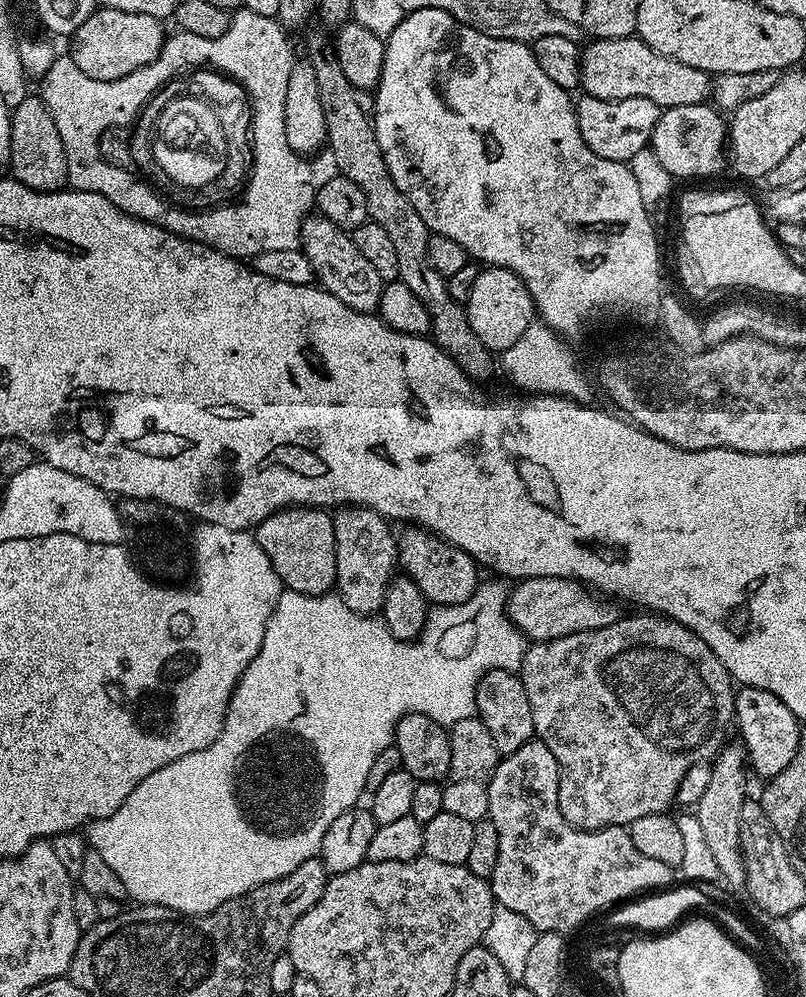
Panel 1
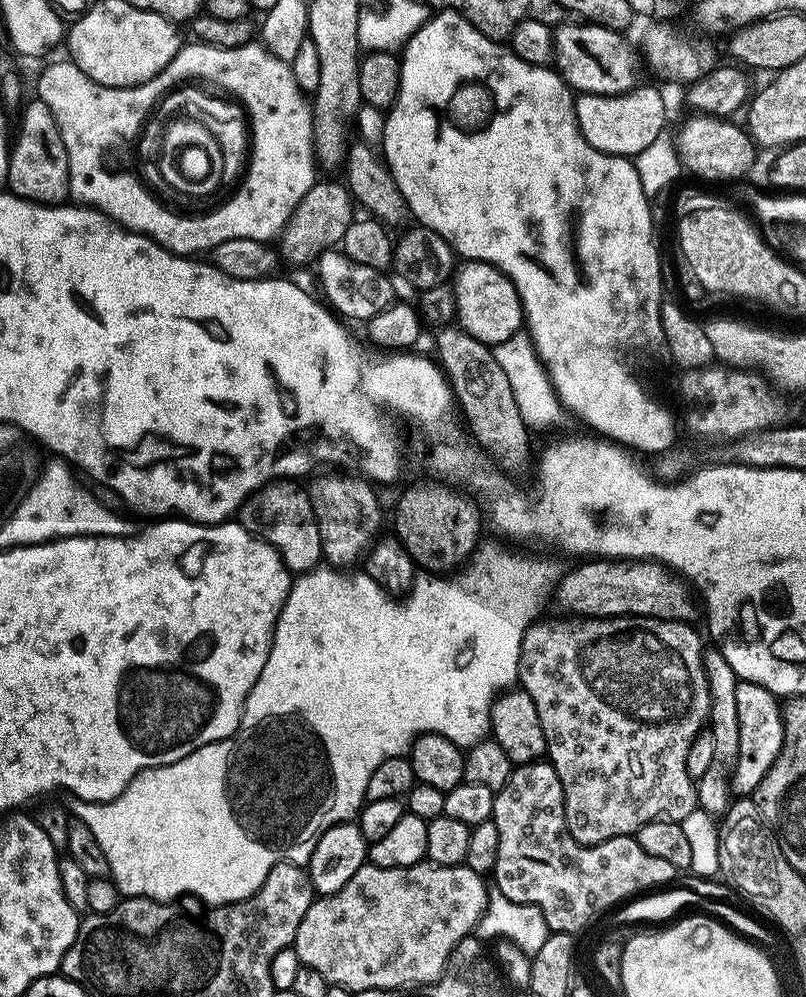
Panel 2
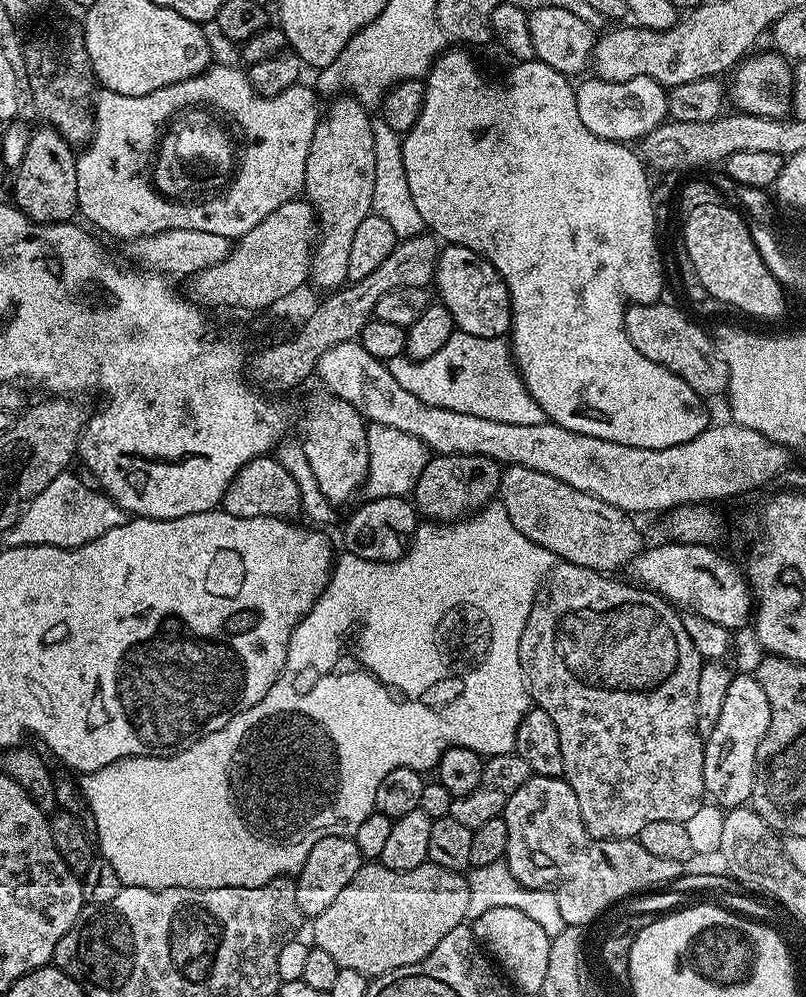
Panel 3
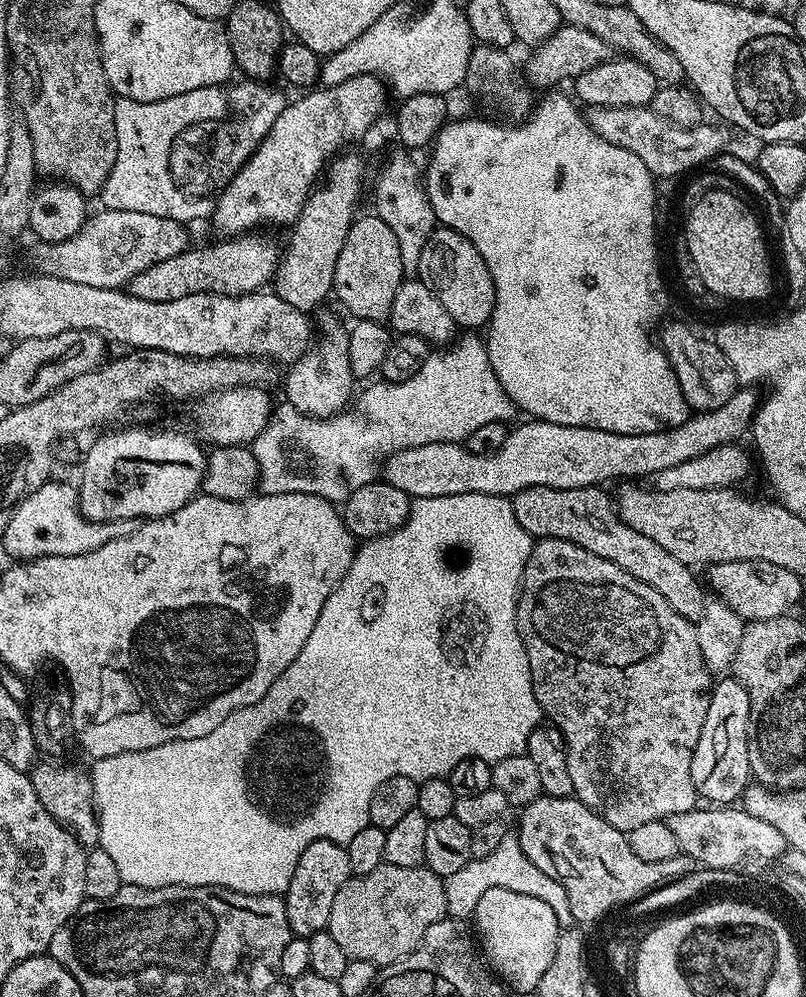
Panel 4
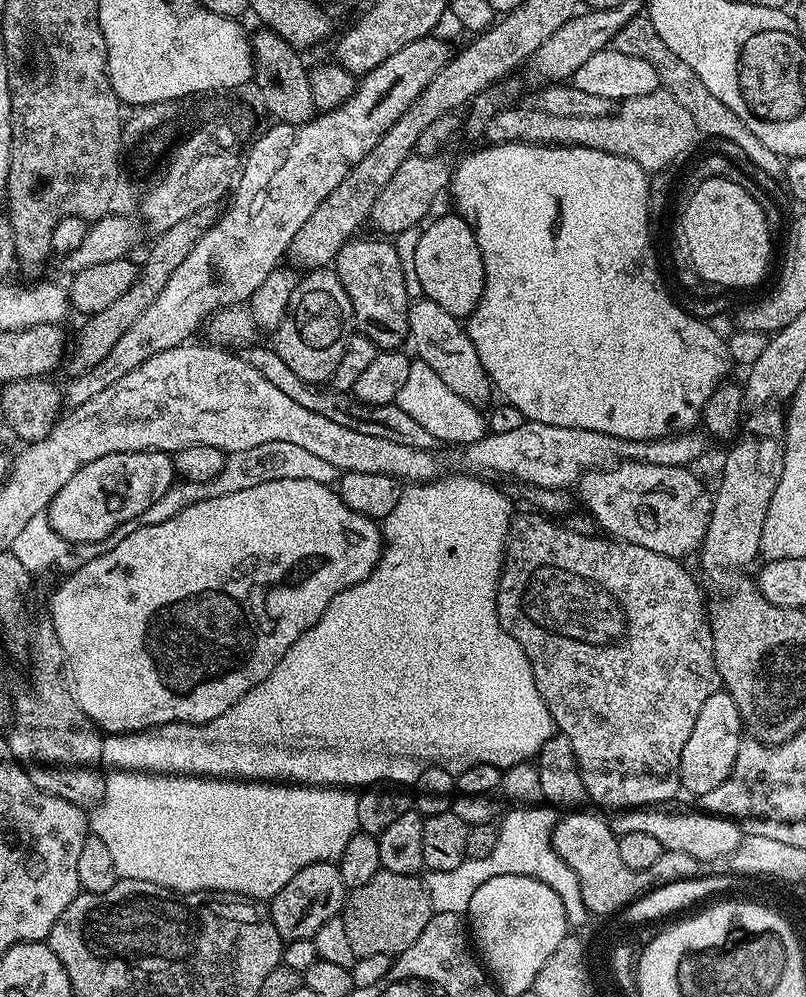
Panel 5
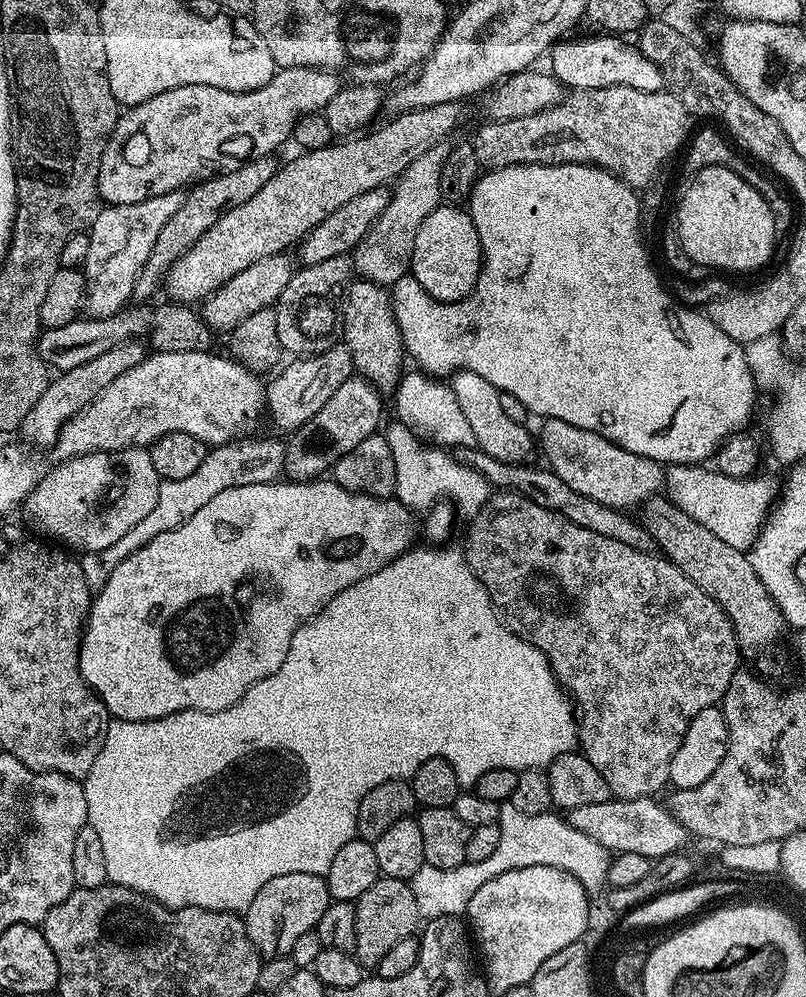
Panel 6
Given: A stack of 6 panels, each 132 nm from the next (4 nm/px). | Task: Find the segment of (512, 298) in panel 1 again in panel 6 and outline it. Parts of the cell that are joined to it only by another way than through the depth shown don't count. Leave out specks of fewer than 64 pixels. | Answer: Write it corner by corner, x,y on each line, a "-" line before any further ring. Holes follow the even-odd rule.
441,206
435,208
426,218
426,222
422,222
422,226
418,226
418,238
414,238
410,275
422,286
422,290
426,290
426,294
430,294
434,299
441,300
444,304
452,304
455,300
465,300
478,282
481,263
478,230
474,230
472,217
463,207

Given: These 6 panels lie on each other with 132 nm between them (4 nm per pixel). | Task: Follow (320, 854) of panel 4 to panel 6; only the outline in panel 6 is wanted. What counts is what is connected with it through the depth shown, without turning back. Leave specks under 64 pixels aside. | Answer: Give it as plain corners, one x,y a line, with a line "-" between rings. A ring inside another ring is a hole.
301,872
282,874
278,878
270,878
270,882
266,882
266,886
262,886
258,894
254,894
254,902
250,902
242,919
250,942
261,957
288,956
294,942
298,942
298,937
315,929
318,918
326,914
329,903
328,882
325,877

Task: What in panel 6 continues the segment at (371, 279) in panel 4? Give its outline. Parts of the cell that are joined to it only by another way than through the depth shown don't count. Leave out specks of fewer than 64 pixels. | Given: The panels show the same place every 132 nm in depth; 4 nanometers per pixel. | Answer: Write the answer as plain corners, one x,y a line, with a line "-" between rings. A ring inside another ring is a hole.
363,278
349,283
342,301
342,343
350,350
355,375
372,381
384,394
399,389
400,378
406,371
406,353
392,313
392,298
385,285

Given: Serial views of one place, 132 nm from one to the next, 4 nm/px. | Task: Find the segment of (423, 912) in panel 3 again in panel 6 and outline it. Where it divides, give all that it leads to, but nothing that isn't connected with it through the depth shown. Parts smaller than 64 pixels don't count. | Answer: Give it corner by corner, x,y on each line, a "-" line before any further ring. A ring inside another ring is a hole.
381,875
380,879
374,882
374,886
370,886
370,890
366,890
366,894
359,896
354,903
357,927
354,955
368,970
375,969
376,964
382,962
382,957
396,943
402,942
402,938
413,935
422,920
418,906
414,902
412,885
407,880
395,880

